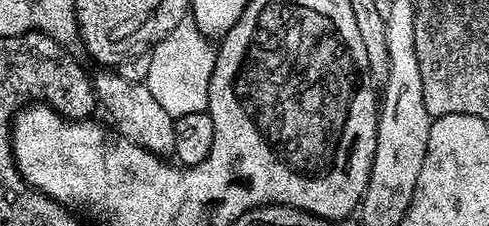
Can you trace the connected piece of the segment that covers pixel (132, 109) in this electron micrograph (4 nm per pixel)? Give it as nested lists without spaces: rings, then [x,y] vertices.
[[[101,69],[98,75],[92,76],[92,80],[93,92],[97,94],[100,110],[103,109],[109,114],[110,120],[108,119],[108,122],[116,131],[135,145],[139,145],[142,151],[152,151],[157,157],[173,155],[173,146],[175,145],[174,118],[168,115],[158,101],[155,101],[155,97],[151,95],[151,91],[144,82],[127,81],[113,69]]]

